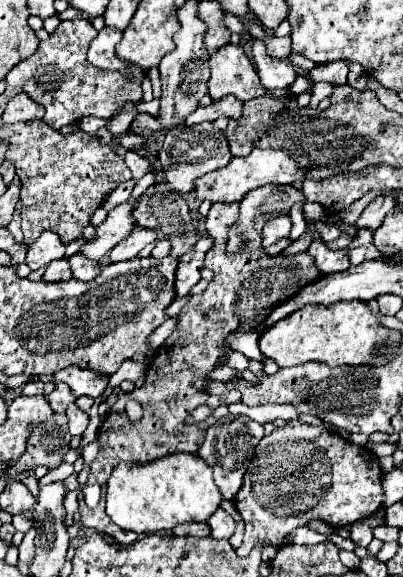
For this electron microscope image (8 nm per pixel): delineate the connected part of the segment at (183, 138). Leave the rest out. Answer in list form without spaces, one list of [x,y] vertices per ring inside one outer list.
[[[200,123],[200,125],[176,125],[174,129],[170,129],[164,137],[162,149],[158,153],[158,161],[166,173],[168,183],[172,185],[172,189],[176,189],[178,193],[188,193],[194,187],[194,181],[200,175],[206,175],[210,171],[216,171],[224,165],[230,163],[234,155],[230,153],[230,145],[228,139],[224,135],[224,131],[216,129],[214,123]]]

